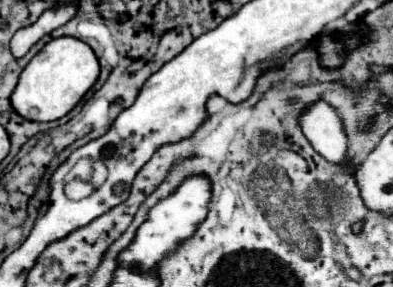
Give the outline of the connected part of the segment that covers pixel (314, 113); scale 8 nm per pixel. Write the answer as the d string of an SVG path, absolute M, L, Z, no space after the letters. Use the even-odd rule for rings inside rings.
M322 99L314 101L298 115L298 123L304 137L324 159L334 165L346 165L350 161L344 123L332 105Z

